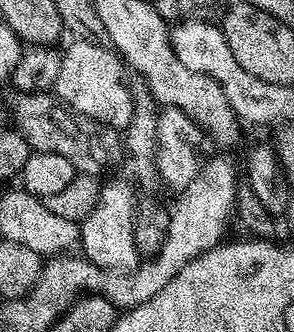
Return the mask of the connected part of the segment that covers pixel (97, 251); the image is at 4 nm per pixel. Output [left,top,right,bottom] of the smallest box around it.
[78,177,142,272]

